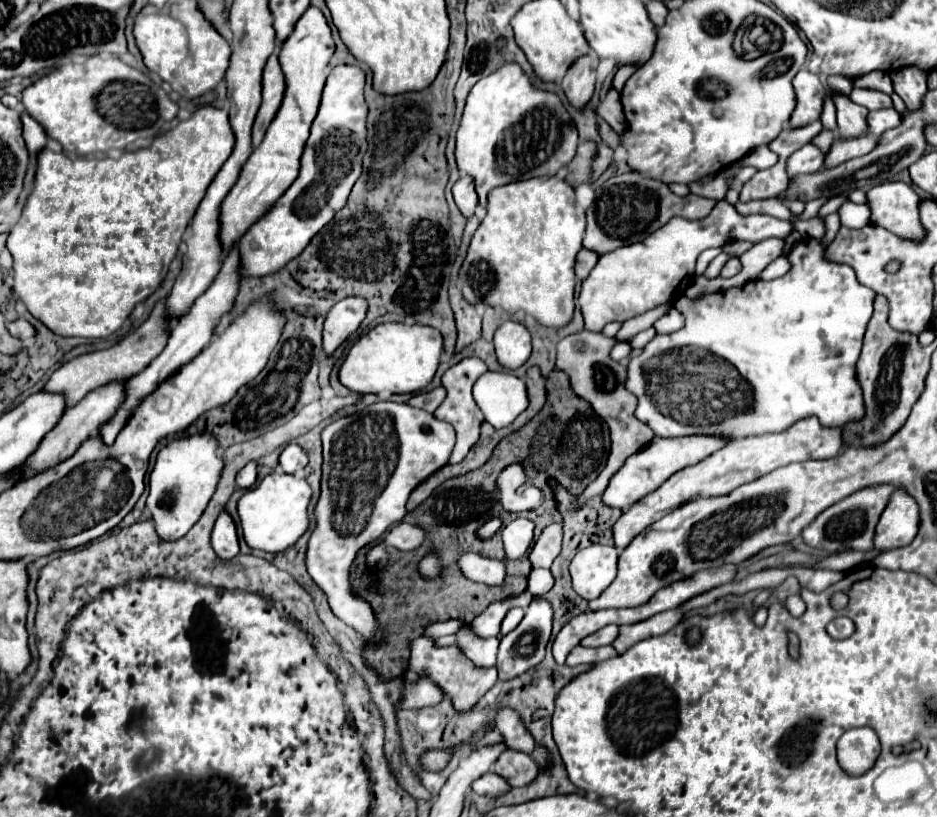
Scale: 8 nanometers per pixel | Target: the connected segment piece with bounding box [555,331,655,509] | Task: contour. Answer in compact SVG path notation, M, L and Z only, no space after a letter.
M579 331L573 333L565 339L561 339L557 343L557 361L555 361L555 369L567 373L569 383L573 387L573 391L585 399L587 403L591 403L591 407L595 409L595 413L607 421L609 431L611 431L611 453L607 459L605 469L599 473L599 477L589 483L583 493L579 495L579 499L575 501L575 505L579 505L579 509L591 501L593 497L601 495L603 489L607 487L611 475L615 471L619 471L619 467L625 463L625 459L633 453L637 453L639 449L643 449L643 445L647 445L653 439L653 431L649 425L643 425L637 417L635 417L635 407L637 407L637 397L633 393L629 393L625 389L625 379L627 379L627 369L621 363L615 363L609 357L611 347L617 341L613 337L603 337L601 333L593 333L593 331Z

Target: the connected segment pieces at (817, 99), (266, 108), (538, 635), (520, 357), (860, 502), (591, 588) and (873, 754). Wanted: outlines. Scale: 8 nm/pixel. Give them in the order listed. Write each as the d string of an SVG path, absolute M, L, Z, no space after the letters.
M801 69L793 79L793 87L797 93L797 107L791 115L789 127L809 125L811 121L817 121L827 95L825 85L819 81L817 75L809 73L807 69Z
M271 55L267 59L265 71L263 71L263 103L257 113L255 125L253 125L253 147L259 147L259 143L265 137L267 127L275 119L277 109L283 101L283 89L285 89L285 81L283 81L283 71L279 65L279 59L277 59L277 55Z
M535 597L531 601L531 605L527 607L527 613L525 613L523 621L517 625L517 629L513 629L511 633L501 637L501 645L499 645L499 653L497 653L497 673L499 673L497 679L499 681L509 681L513 677L519 677L543 661L545 647L547 647L547 641L551 635L551 623L553 623L551 605L547 601Z
M505 321L493 337L495 353L505 369L521 367L531 355L531 333L517 321Z
M877 485L871 489L861 489L851 497L837 501L835 505L827 507L823 515L819 515L807 529L803 529L803 539L807 545L817 549L829 549L829 553L839 553L843 549L873 549L873 533L875 525L893 493L893 485Z
M591 545L573 557L569 569L575 593L591 601L599 597L615 579L617 551L607 545Z
M861 727L847 731L836 746L837 759L841 768L851 775L851 765L869 769L879 757L879 739L873 729Z

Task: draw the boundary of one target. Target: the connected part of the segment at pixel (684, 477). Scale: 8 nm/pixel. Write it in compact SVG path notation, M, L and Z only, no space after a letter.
M807 417L791 429L785 429L783 433L765 433L765 435L753 435L731 441L731 445L715 451L707 459L703 459L697 465L685 467L671 475L657 491L649 493L641 501L637 501L627 513L621 515L621 519L613 527L615 535L615 547L625 549L633 537L637 537L645 527L659 521L667 511L673 511L675 507L687 503L689 499L697 497L713 497L713 495L727 495L735 487L743 483L751 483L767 473L771 473L777 467L783 467L787 463L795 461L807 461L807 459L829 459L835 457L843 447L843 435L841 429L827 429L819 423L817 417Z

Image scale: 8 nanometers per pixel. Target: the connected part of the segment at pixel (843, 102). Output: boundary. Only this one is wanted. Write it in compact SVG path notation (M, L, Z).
M831 93L839 117L839 137L859 137L867 131L867 109L853 103L847 95Z

